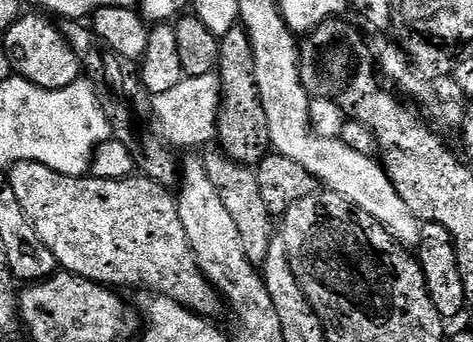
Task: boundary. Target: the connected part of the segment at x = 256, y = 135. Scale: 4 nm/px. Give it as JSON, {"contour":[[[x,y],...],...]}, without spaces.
{"contour":[[[238,24],[233,26],[229,32],[220,37],[221,40],[221,55],[219,56],[219,77],[221,80],[221,116],[217,124],[217,138],[219,143],[221,142],[220,149],[227,155],[232,162],[238,162],[240,166],[248,166],[250,168],[256,168],[265,155],[270,153],[271,143],[269,140],[269,129],[267,128],[267,112],[263,112],[263,104],[261,103],[261,97],[259,96],[259,88],[257,87],[257,81],[255,80],[255,52],[251,46],[251,40],[249,34],[245,31],[244,26]]]}

